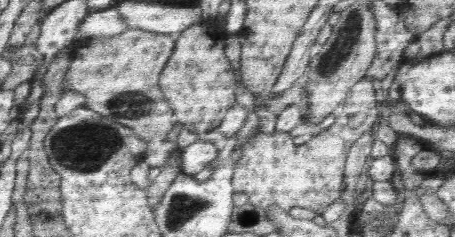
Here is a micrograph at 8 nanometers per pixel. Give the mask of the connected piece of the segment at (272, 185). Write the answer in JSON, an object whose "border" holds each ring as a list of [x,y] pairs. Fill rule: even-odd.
{"border":[[[363,78],[348,91],[335,123],[321,131],[309,143],[295,147],[289,133],[271,135],[257,133],[241,145],[242,159],[235,164],[231,185],[235,193],[246,193],[248,202],[266,211],[271,204],[289,211],[291,207],[303,207],[323,213],[335,199],[340,198],[340,189],[345,177],[347,155],[353,143],[380,121],[373,83]]]}

